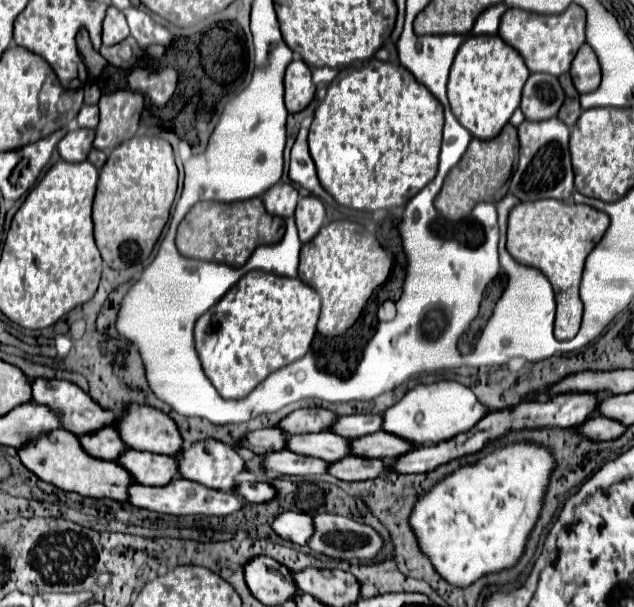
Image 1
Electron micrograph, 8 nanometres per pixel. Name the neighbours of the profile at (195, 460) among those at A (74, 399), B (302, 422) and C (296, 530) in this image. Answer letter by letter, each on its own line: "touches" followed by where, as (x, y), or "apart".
A: apart
B: apart
C: apart

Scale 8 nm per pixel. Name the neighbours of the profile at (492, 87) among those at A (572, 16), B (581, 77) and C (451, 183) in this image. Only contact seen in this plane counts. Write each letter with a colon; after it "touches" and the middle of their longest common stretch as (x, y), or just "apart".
A: touches (516, 50)
B: apart
C: touches (492, 137)

